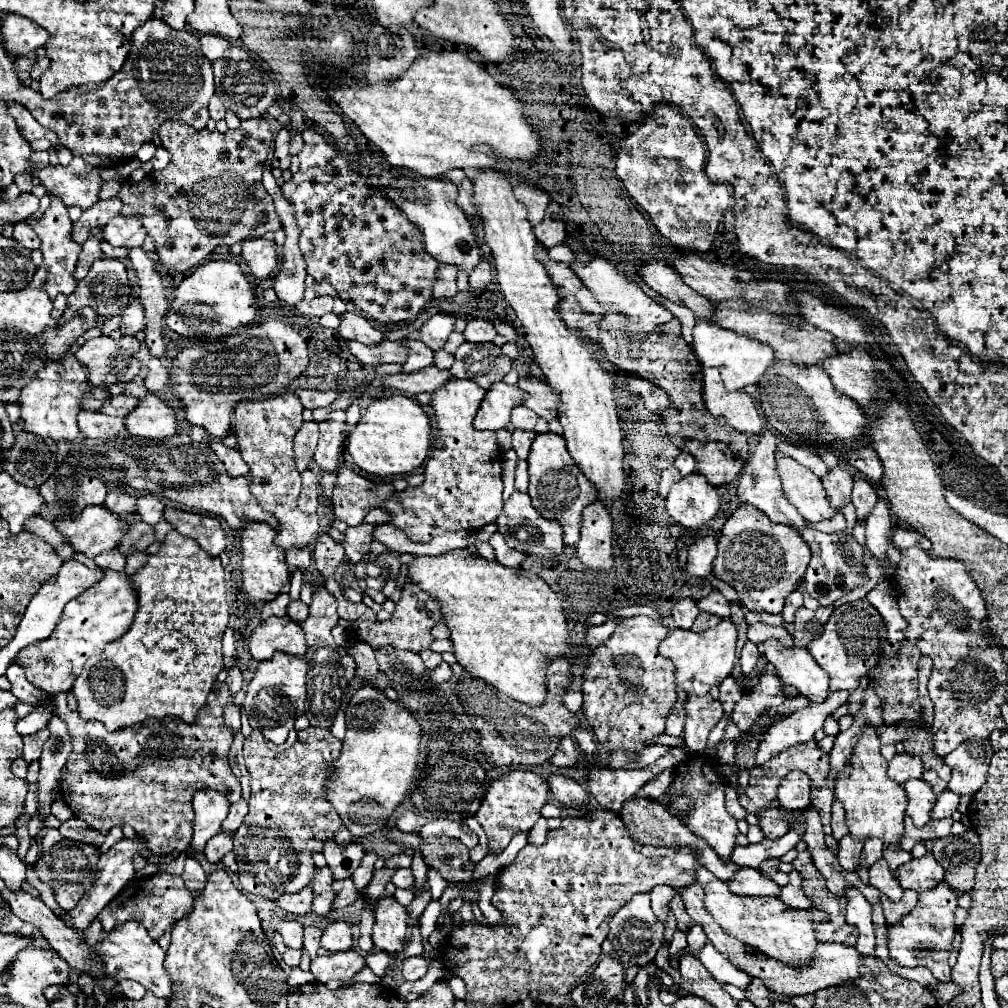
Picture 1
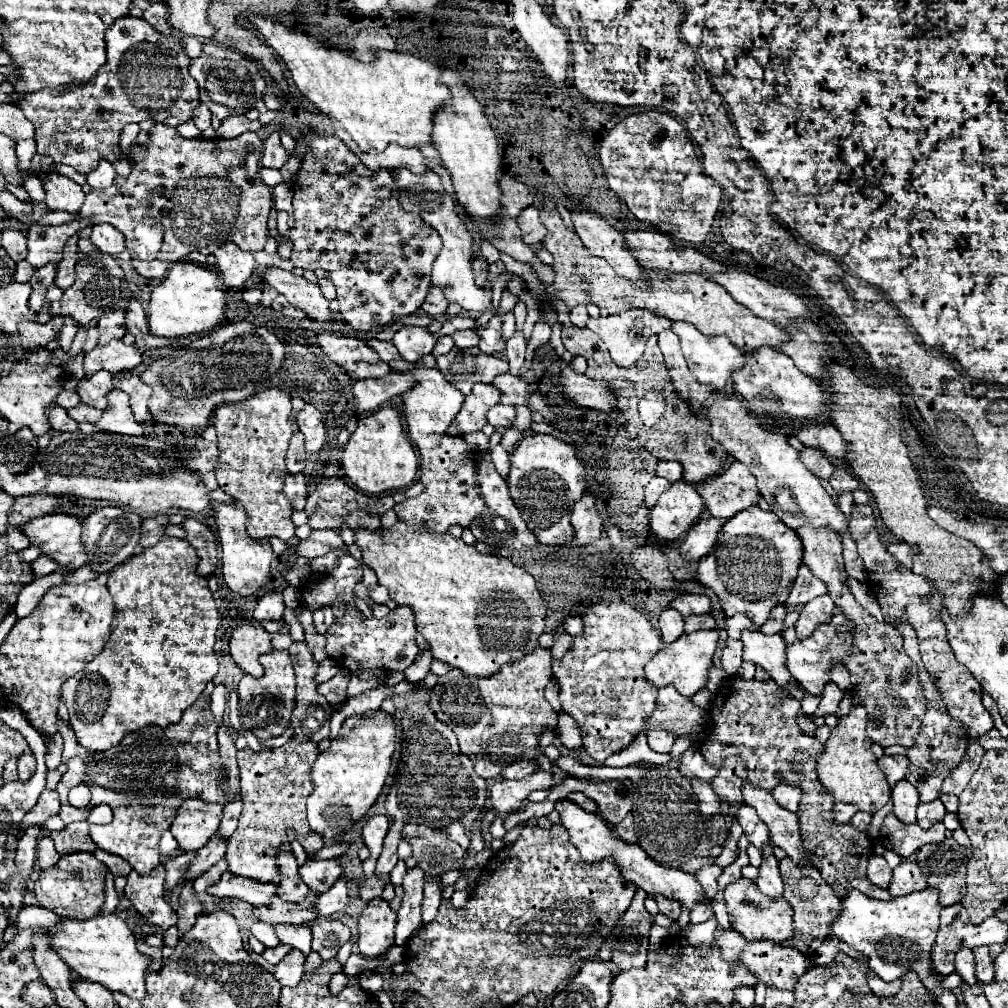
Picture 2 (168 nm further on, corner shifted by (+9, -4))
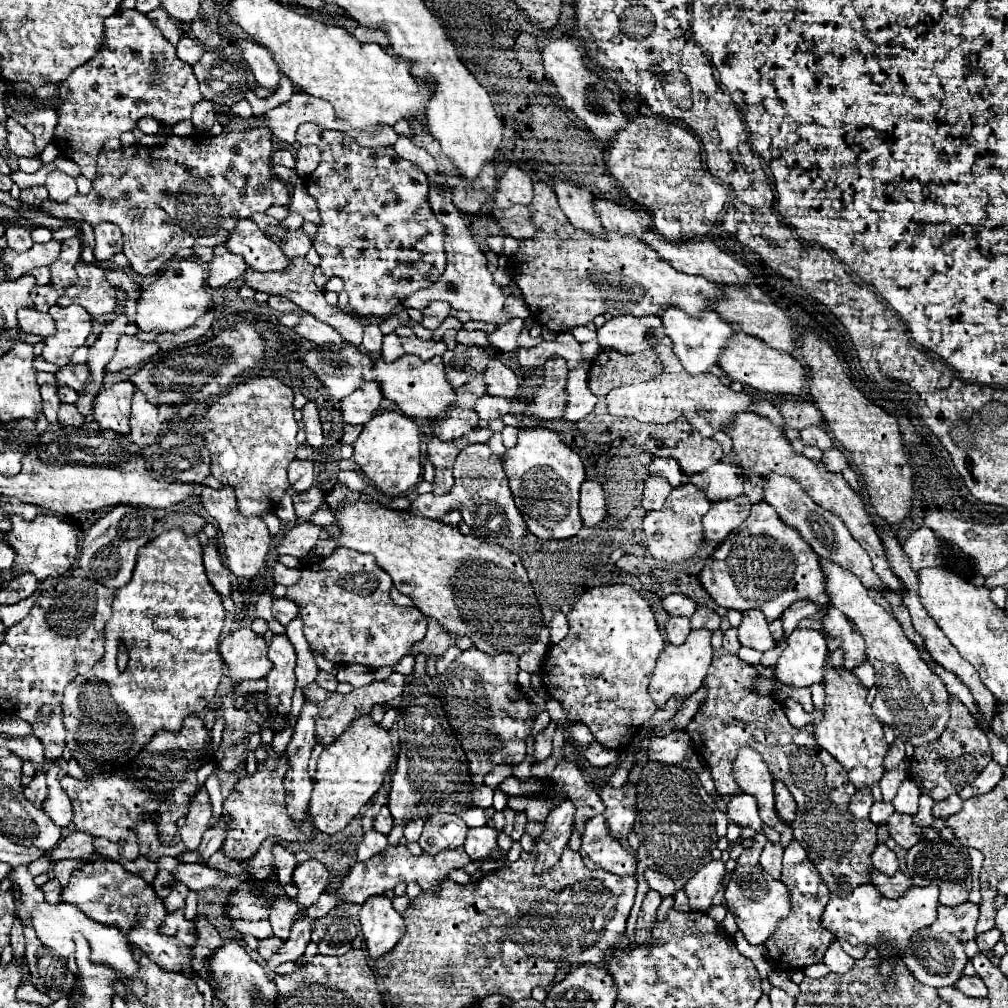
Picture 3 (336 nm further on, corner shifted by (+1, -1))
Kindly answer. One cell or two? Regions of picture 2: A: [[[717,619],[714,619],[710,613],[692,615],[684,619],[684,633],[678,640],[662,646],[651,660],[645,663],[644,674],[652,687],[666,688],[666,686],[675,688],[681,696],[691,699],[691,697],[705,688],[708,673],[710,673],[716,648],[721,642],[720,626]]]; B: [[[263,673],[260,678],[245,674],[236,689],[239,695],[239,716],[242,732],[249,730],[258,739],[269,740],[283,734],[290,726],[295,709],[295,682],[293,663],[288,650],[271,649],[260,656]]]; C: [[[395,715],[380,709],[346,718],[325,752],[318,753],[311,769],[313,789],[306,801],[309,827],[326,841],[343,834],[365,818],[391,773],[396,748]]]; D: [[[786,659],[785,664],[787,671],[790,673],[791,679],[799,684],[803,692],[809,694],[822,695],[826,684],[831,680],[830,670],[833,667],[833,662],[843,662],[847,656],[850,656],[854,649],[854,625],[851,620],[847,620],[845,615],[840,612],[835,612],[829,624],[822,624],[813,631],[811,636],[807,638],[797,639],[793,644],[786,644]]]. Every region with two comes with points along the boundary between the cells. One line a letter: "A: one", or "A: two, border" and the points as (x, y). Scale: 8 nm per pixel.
A: two, border (718, 629), (697, 629), (684, 633)
B: one
C: one
D: one

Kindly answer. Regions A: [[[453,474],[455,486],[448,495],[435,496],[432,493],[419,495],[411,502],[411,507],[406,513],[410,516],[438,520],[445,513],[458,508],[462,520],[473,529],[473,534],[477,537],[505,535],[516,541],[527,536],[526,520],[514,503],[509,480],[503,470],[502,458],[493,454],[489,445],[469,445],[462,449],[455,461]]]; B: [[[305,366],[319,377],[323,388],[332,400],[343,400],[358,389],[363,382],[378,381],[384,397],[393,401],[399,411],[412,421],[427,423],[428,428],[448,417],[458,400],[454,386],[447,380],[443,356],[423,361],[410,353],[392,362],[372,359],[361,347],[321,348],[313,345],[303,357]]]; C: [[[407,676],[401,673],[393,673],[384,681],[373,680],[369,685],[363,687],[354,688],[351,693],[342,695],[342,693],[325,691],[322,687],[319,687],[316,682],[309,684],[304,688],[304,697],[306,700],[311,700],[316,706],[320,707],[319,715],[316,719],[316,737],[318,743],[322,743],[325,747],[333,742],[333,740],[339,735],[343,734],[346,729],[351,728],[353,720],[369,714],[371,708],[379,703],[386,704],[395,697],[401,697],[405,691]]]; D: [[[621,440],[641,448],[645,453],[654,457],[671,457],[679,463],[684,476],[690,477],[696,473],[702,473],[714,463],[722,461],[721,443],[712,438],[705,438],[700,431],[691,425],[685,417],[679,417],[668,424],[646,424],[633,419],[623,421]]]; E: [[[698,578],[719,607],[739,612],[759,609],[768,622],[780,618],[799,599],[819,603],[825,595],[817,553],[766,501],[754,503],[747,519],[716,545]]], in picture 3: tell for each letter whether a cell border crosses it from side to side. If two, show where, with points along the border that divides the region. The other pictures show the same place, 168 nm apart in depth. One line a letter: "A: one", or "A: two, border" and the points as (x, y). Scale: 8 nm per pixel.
A: one
B: one
C: one
D: one
E: one

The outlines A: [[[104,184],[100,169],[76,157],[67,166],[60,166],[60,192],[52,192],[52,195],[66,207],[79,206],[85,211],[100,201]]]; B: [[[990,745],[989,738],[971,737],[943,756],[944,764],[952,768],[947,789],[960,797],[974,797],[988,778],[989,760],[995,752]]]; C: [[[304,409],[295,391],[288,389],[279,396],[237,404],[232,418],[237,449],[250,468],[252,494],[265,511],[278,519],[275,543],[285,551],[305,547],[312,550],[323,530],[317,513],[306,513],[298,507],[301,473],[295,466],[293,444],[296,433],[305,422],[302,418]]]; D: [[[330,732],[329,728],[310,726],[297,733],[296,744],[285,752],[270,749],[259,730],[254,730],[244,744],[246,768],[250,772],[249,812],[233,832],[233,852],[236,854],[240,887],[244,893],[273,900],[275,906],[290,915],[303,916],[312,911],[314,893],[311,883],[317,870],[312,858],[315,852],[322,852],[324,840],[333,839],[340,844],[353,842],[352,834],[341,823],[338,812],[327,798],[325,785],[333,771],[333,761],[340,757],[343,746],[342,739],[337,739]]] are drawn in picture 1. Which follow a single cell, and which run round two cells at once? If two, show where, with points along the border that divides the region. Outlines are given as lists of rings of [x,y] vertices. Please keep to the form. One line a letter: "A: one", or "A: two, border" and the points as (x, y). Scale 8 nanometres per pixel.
A: one
B: one
C: one
D: two, border (310, 885), (308, 884), (296, 892), (283, 893), (273, 901)

